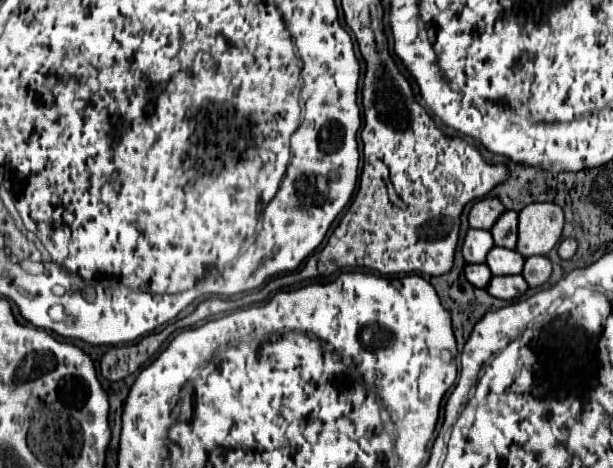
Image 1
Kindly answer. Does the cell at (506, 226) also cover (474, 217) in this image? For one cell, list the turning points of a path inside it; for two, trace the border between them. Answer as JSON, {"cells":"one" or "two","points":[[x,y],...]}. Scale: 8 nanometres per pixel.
{"cells":"two","points":[[490,231],[490,228],[492,228],[494,222],[498,221],[498,218],[501,217],[505,210]]}

